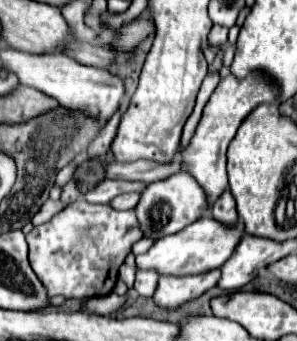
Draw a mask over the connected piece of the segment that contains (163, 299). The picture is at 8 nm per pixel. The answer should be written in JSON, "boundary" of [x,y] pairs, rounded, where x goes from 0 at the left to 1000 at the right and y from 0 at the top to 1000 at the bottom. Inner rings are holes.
{"boundary":[[[734,789],[707,801],[680,801],[667,812],[613,812],[613,818],[539,812],[512,877],[539,906],[599,906],[620,889],[653,883],[680,859],[714,848],[721,824],[734,824]]]}

